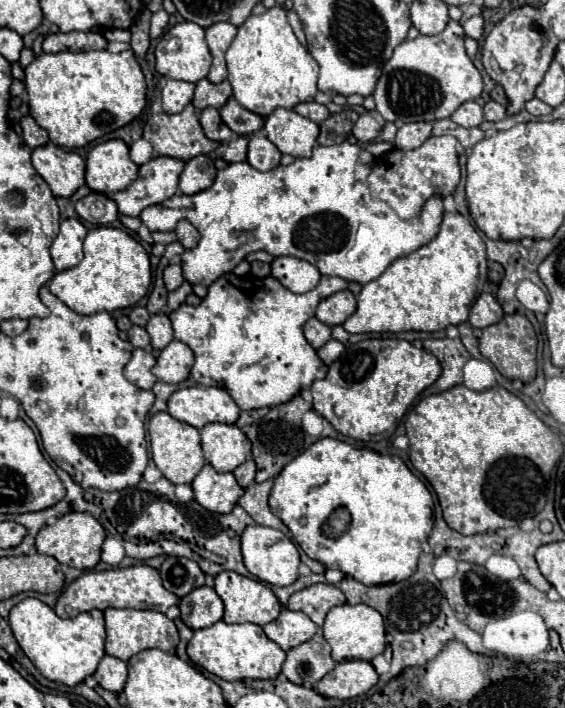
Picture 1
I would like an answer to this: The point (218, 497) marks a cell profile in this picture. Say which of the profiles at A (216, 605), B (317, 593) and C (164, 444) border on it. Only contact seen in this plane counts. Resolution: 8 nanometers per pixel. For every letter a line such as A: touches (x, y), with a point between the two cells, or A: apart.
A: apart
B: apart
C: touches (197, 474)

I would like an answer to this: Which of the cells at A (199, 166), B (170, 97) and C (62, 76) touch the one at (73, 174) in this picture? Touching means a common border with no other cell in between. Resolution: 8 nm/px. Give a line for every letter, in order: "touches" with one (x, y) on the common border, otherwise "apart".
A: apart
B: apart
C: touches (59, 146)

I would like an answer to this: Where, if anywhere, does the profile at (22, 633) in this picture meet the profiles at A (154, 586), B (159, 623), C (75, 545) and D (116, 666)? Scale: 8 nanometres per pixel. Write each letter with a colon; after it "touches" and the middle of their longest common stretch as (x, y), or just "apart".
A: touches (76, 615)
B: touches (104, 631)
C: apart
D: touches (97, 664)

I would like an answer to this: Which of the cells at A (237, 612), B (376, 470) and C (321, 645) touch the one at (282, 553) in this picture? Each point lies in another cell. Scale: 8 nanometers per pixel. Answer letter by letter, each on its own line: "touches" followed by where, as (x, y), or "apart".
A: touches (264, 582)
B: touches (294, 541)
C: apart

